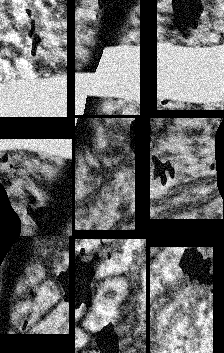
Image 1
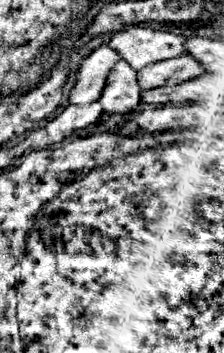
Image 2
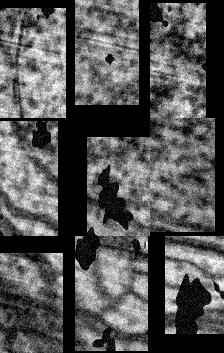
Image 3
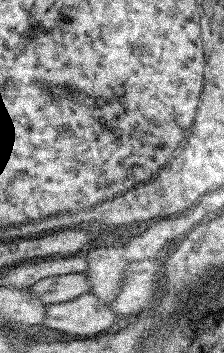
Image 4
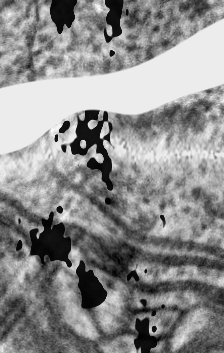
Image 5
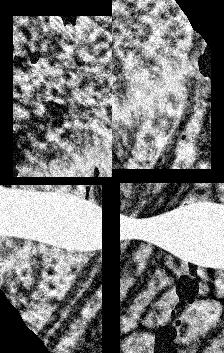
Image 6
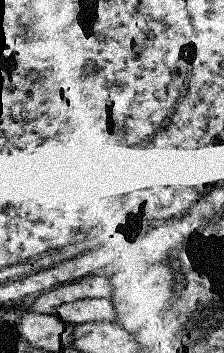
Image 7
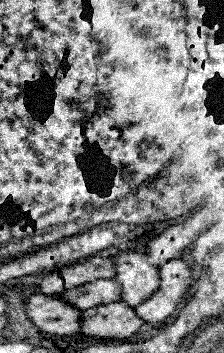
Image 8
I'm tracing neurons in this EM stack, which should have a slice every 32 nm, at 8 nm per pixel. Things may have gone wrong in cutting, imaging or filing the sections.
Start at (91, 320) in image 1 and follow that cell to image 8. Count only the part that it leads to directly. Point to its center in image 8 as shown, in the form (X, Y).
(176, 277)

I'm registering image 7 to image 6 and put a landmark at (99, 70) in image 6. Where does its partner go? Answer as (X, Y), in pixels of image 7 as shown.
(158, 53)

